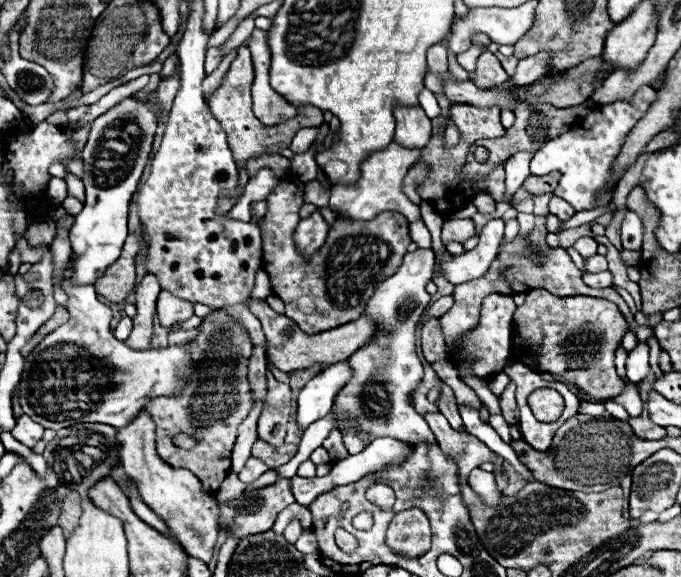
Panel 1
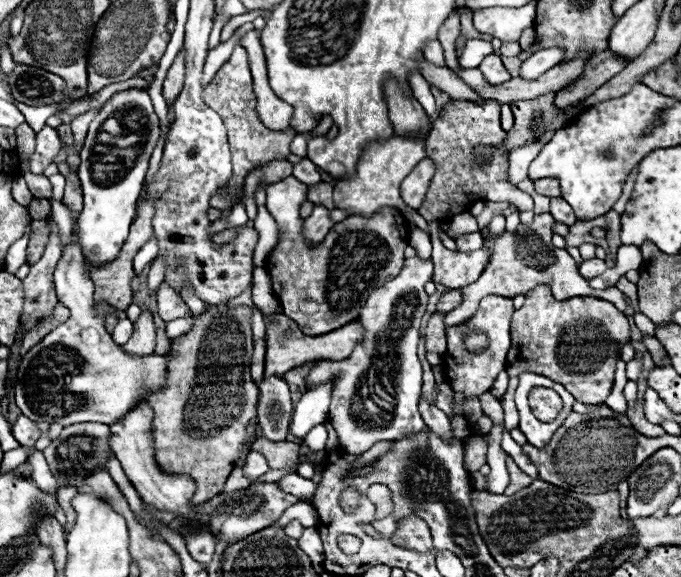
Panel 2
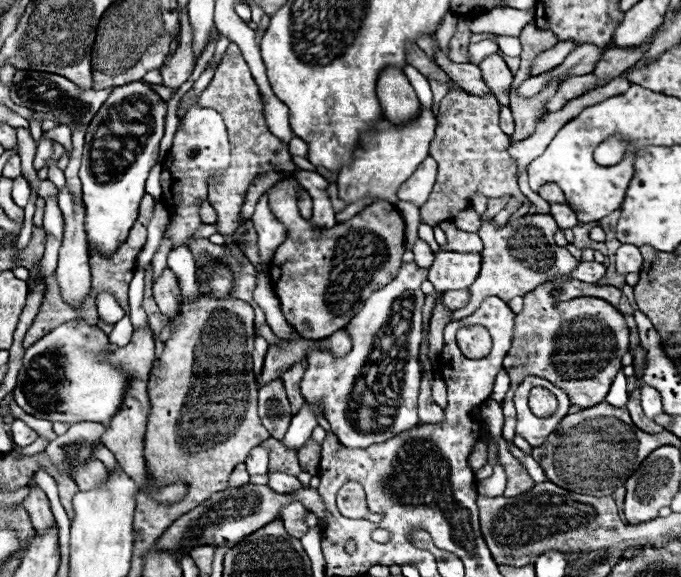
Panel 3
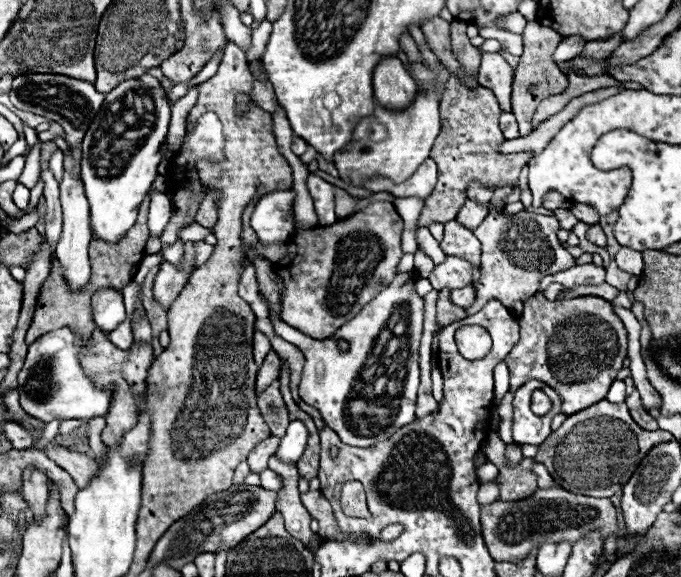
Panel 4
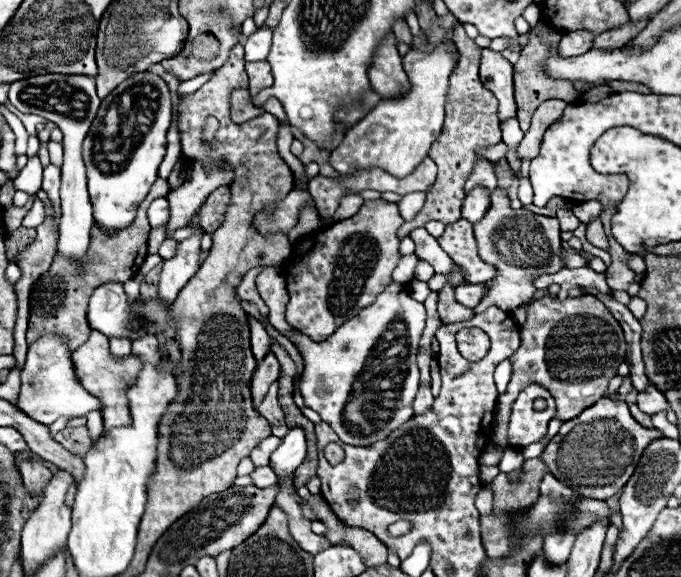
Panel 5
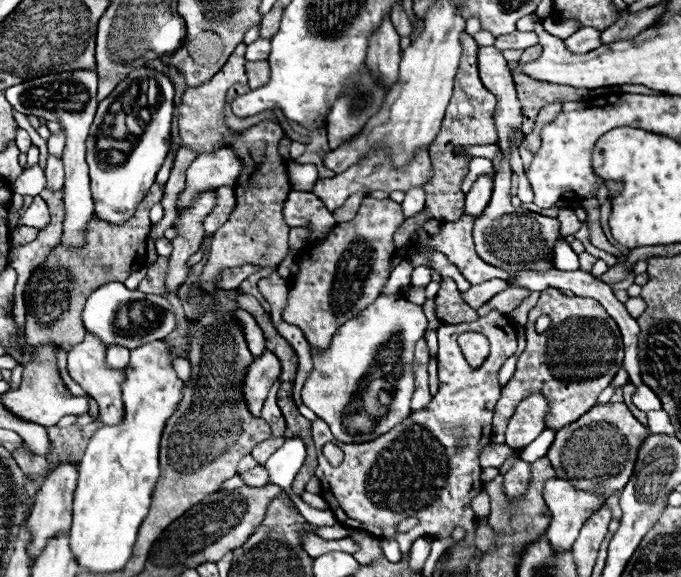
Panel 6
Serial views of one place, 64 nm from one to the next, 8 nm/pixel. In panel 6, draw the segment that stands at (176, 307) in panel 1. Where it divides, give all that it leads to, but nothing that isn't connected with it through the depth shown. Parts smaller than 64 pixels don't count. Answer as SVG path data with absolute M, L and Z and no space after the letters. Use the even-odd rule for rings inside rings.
M208 188L206 192L200 192L200 196L194 200L194 204L188 210L178 214L174 224L174 230L178 234L172 240L174 250L170 256L170 270L166 278L166 288L170 292L178 292L180 284L186 280L190 268L188 258L198 252L204 238L202 222L212 212L214 206L216 206L216 192Z

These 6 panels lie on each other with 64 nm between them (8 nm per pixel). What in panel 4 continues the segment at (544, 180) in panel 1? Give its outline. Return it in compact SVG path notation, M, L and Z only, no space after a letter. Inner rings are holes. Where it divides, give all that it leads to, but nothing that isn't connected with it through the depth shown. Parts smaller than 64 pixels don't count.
M548 192L544 198L544 208L554 210L554 208L572 208L570 200L564 200L564 196L560 196L558 192Z

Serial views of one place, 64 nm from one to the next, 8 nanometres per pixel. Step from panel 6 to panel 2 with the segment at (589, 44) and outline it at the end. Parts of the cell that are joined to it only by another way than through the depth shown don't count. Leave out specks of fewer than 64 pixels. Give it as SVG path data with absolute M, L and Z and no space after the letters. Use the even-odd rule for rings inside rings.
M544 48L544 50L538 50L528 60L522 62L520 76L524 80L536 80L540 74L544 74L546 70L554 68L556 64L560 64L562 58L564 58L564 50L562 48Z

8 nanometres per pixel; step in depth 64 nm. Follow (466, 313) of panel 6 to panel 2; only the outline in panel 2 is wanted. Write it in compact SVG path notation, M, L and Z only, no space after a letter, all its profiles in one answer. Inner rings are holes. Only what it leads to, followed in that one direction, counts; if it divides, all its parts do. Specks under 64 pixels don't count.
M436 312L426 328L426 358L432 366L442 364L442 356L446 352L446 334L444 334L444 314Z

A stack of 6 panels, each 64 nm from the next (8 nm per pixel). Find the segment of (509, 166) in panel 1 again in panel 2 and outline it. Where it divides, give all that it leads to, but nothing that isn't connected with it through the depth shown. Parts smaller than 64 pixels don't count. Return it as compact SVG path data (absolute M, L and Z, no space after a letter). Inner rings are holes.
M546 130L546 132L542 132L536 138L536 142L526 144L522 148L510 150L510 170L508 170L508 174L510 174L510 182L512 184L518 184L518 182L522 182L528 176L530 162L540 154L540 150L544 148L544 144L548 144L548 140L552 136L554 136L554 132L552 130Z

